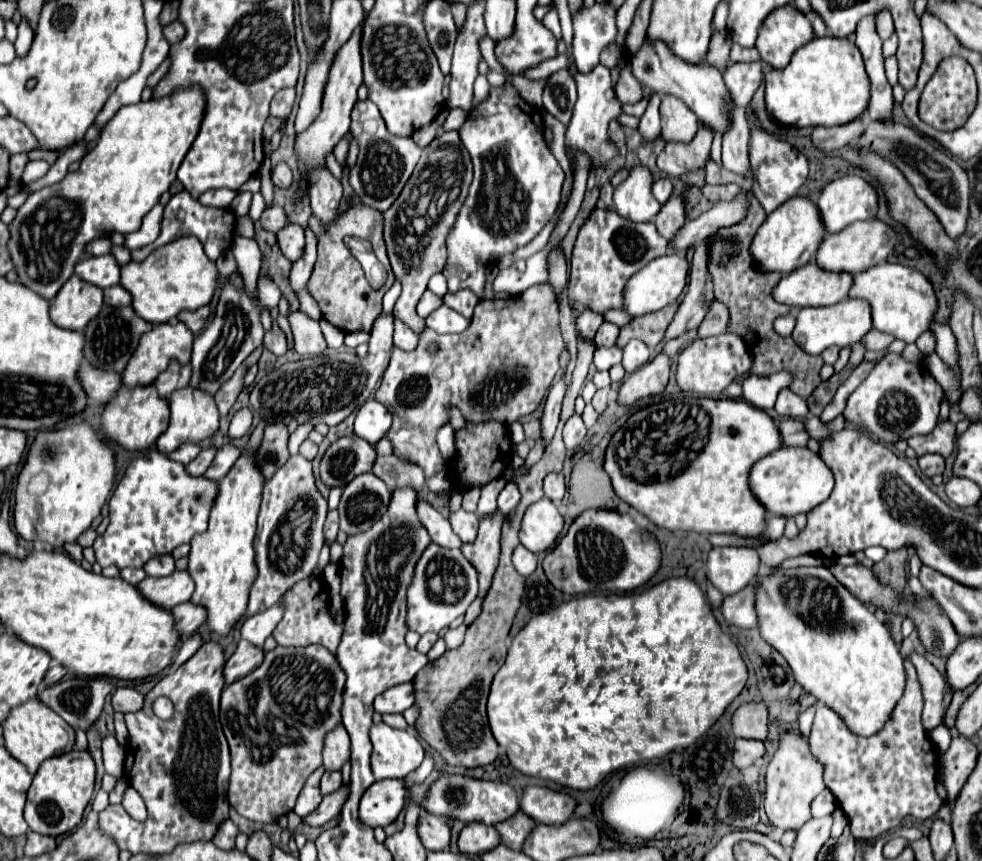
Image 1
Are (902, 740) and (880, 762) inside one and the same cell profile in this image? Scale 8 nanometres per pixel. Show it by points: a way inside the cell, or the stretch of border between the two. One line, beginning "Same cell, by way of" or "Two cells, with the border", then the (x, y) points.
Same cell, by way of (893, 746)

